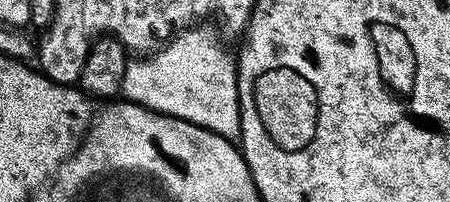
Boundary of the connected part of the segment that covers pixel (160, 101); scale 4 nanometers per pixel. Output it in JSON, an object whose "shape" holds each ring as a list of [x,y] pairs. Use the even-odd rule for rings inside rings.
{"shape":[[[200,23],[177,32],[167,45],[143,59],[129,60],[124,76],[123,96],[164,113],[209,129],[214,135],[233,143],[240,140],[240,92],[236,82],[237,62],[224,50],[211,24]]]}

